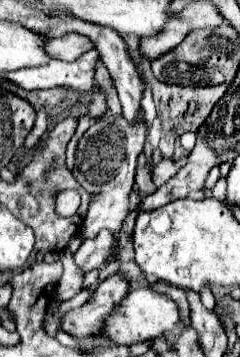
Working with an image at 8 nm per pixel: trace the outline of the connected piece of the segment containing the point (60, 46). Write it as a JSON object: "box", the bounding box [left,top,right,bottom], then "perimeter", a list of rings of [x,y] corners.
{"box":[45,34,95,62],"perimeter":[[[63,34],[59,38],[47,38],[45,40],[45,52],[49,56],[61,58],[65,62],[73,62],[75,58],[79,58],[83,52],[95,48],[93,42],[87,36],[81,34]]]}

